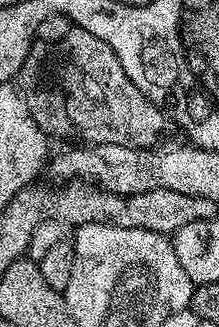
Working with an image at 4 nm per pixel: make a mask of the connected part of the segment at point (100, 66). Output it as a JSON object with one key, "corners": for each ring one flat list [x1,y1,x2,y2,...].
{"corners":[[71,27,70,32,55,44,43,40,35,42,28,58,24,58,24,66,16,77,16,87,28,106,28,114,32,114,36,126,40,126,48,138,78,135,82,139,79,141,87,145,115,143,116,146,152,148,162,140,168,125,166,113,141,92,128,74,124,74,124,66,120,66,120,58,116,58,112,46,100,42,96,34,88,34,83,28]]}

